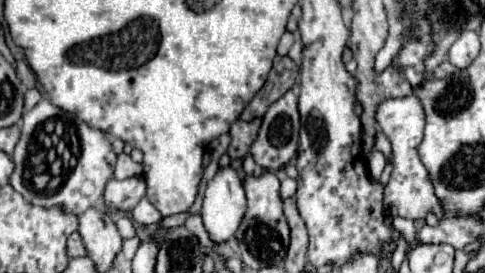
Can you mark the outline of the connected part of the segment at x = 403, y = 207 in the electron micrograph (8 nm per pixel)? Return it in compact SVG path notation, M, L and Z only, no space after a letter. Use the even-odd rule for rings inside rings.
M412 94L406 98L392 98L378 106L376 120L380 130L390 138L392 142L392 154L394 154L394 170L386 184L384 192L384 206L386 212L396 218L410 218L410 220L424 220L428 212L436 214L438 218L444 218L446 210L438 196L434 194L434 186L430 182L430 174L424 168L422 160L418 158L418 146L424 138L424 110L420 100Z

